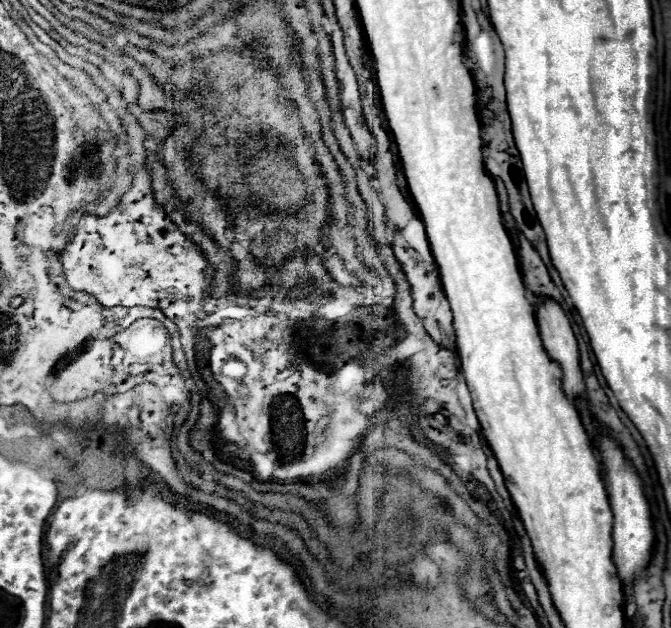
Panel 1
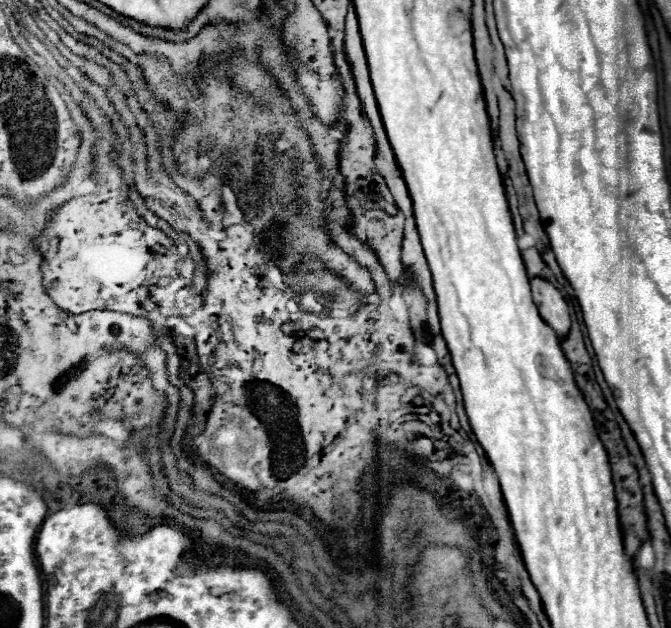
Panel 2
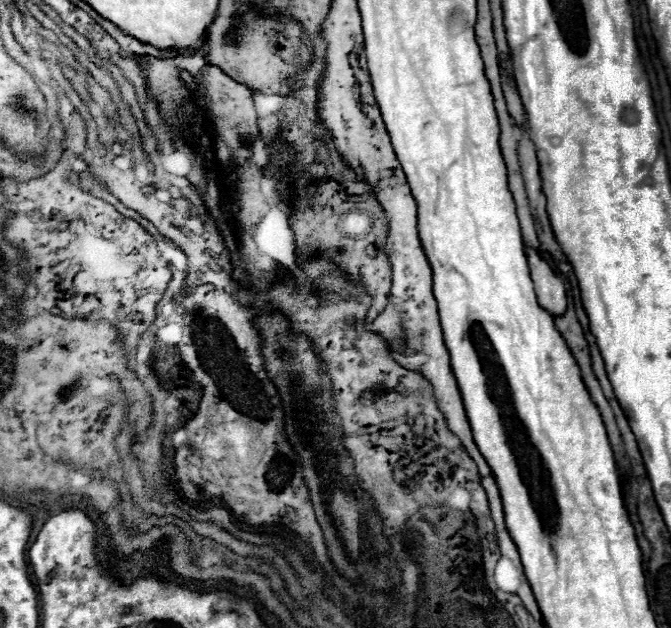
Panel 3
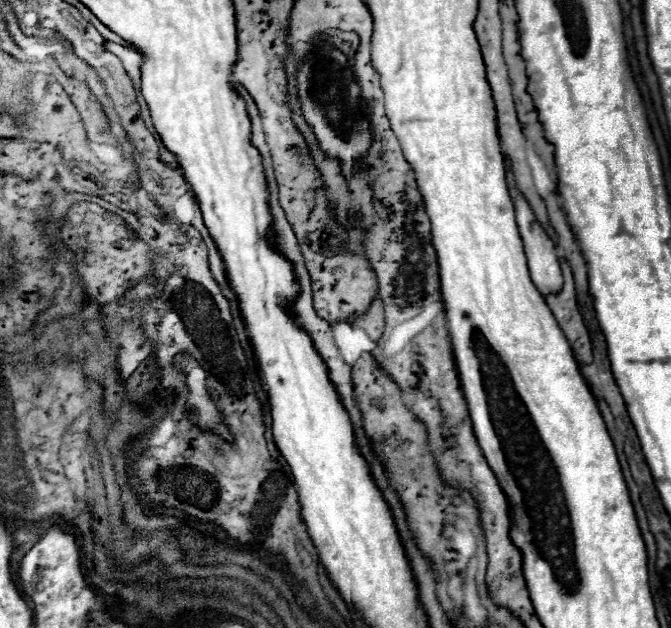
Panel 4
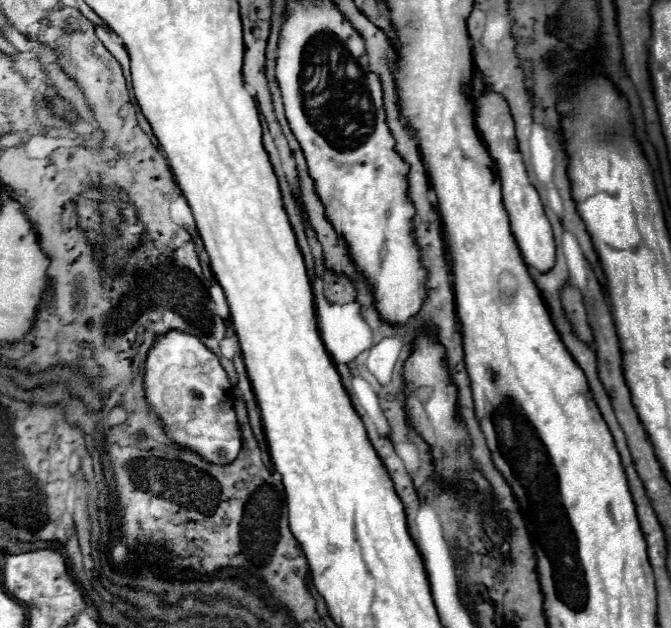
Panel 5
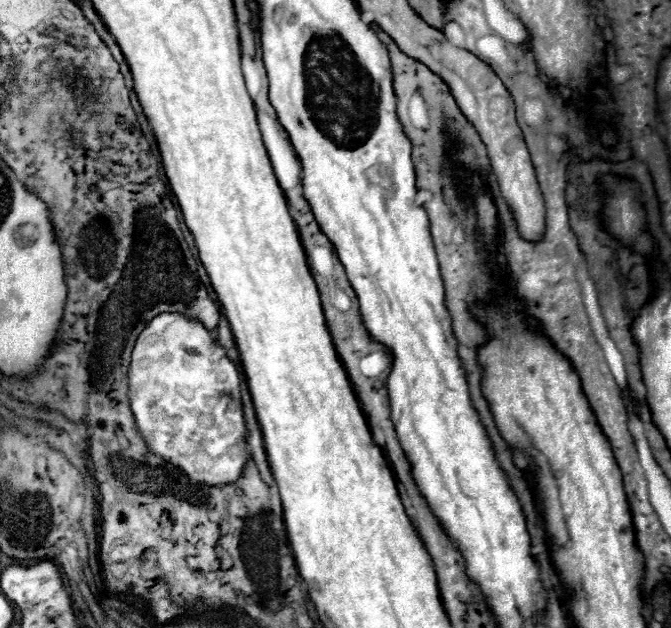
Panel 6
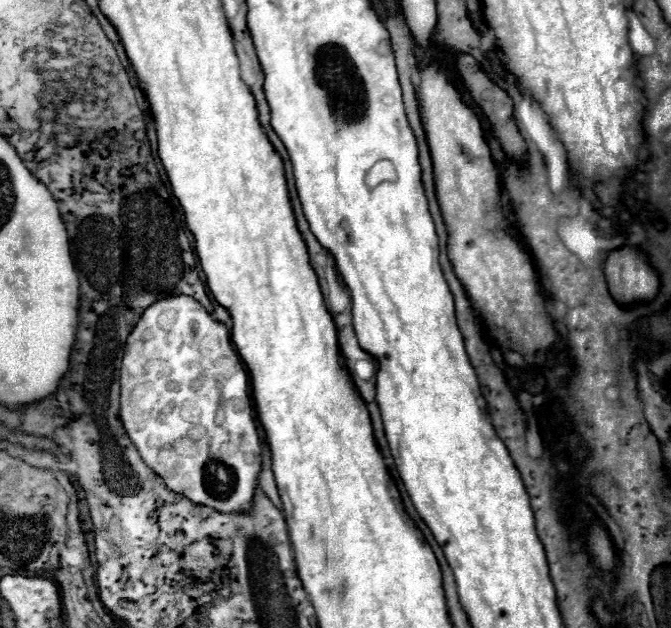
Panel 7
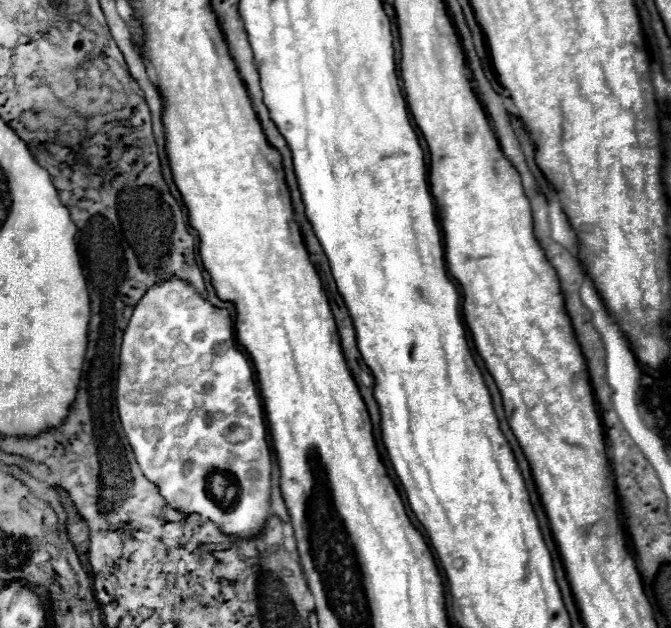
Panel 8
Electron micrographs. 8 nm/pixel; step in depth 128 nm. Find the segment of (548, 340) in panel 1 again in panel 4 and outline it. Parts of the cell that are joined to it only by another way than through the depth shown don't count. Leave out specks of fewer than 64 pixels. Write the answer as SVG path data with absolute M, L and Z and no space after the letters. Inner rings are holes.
M504 156L506 160L506 184L508 184L508 192L510 192L510 198L512 198L512 204L514 204L514 214L516 214L516 224L518 224L518 230L520 230L520 238L524 242L524 252L526 252L526 260L528 260L528 270L530 270L530 278L532 282L536 284L536 288L542 292L542 290L548 290L548 292L556 292L562 288L562 272L560 272L560 262L558 262L558 256L556 256L556 246L554 242L548 238L546 230L540 226L540 222L536 220L536 214L534 210L530 208L530 204L526 202L526 198L522 196L522 192L516 188L516 180L514 180L514 174L510 172L510 158Z

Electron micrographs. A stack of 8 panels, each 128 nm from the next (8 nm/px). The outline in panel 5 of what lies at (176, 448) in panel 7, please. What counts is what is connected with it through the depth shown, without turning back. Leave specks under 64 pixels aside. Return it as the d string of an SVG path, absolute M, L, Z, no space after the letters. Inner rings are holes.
M170 330L166 334L156 336L144 364L144 396L150 404L150 410L160 418L164 434L172 442L196 452L202 460L210 464L232 464L238 458L242 450L242 434L234 412L232 384L218 356L210 352L210 348L206 348L206 344L198 336L178 330Z

